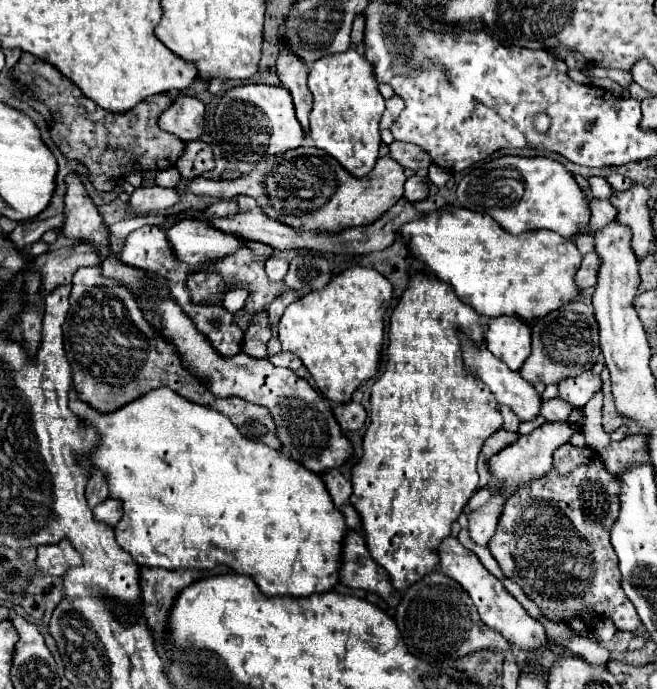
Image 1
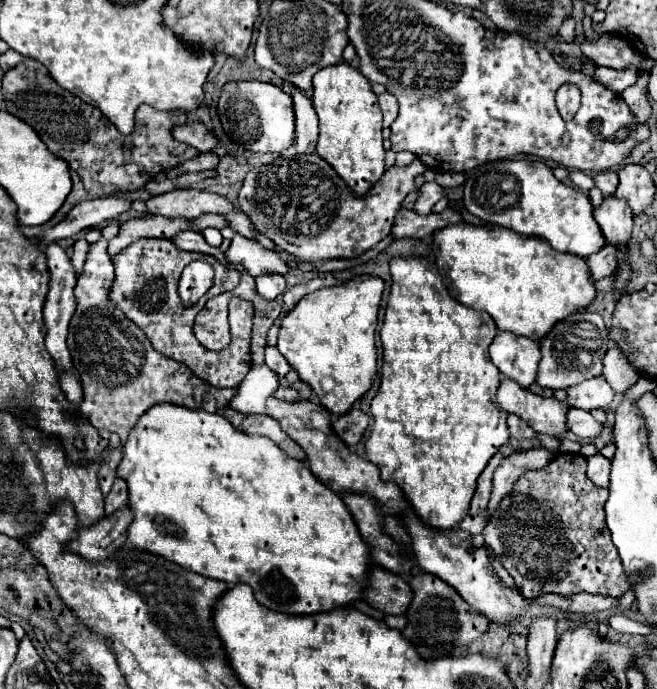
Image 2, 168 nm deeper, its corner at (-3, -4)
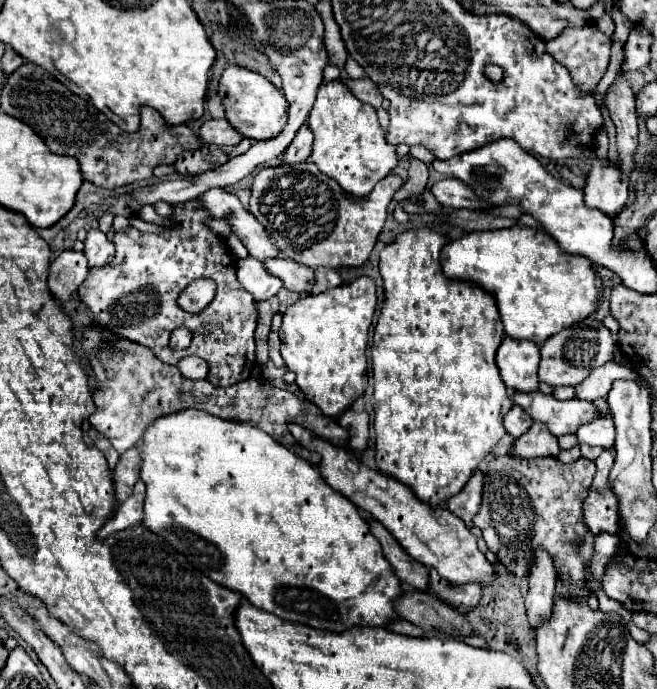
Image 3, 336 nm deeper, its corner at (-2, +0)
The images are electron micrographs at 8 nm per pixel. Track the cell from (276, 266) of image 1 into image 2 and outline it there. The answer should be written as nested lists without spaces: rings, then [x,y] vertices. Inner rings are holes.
[[[267,274],[255,278],[255,290],[265,300],[275,300],[285,292],[285,278],[279,274]]]

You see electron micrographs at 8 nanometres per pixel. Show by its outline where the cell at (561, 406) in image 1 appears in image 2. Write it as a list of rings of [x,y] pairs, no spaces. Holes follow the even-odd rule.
[[[571,410],[569,412],[569,418],[567,418],[569,422],[569,430],[573,432],[573,434],[577,434],[579,438],[583,438],[583,440],[593,440],[593,438],[597,438],[599,434],[601,434],[601,430],[603,430],[603,426],[587,412],[587,410]]]

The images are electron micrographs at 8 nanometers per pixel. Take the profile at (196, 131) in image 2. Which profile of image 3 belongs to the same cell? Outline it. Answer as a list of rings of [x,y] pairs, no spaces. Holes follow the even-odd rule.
[[[208,120],[200,128],[200,138],[206,144],[236,146],[242,140],[242,134],[238,134],[234,128],[230,128],[226,120]]]

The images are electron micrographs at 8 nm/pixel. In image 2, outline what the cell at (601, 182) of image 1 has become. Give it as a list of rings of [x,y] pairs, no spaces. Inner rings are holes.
[[[569,170],[569,180],[579,188],[579,190],[583,190],[583,192],[587,192],[587,190],[591,190],[595,184],[593,184],[593,180],[591,180],[591,176],[587,176],[587,174],[583,174],[583,172],[575,172],[575,170]]]

